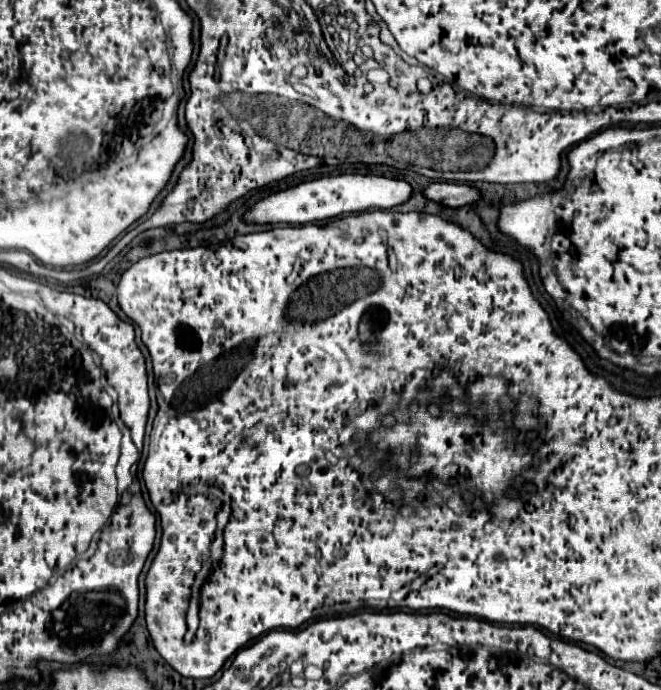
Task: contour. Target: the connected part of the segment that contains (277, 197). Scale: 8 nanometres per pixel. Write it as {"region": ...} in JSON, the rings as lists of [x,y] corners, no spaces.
{"region":[[[336,175],[336,177],[322,177],[314,181],[300,183],[296,187],[290,187],[286,191],[274,193],[262,201],[258,201],[252,211],[246,215],[246,221],[262,223],[262,225],[278,225],[278,223],[290,223],[290,225],[306,225],[312,221],[322,219],[334,219],[338,215],[348,213],[360,213],[368,209],[390,209],[394,205],[400,205],[408,201],[412,193],[412,187],[406,181],[400,179],[388,179],[378,175]]]}

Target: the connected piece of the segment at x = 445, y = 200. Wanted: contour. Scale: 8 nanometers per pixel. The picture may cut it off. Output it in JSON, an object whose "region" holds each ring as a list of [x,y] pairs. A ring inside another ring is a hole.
{"region":[[[430,183],[422,191],[422,195],[446,207],[462,207],[480,199],[480,193],[476,189],[472,189],[470,185],[460,185],[460,183]]]}

